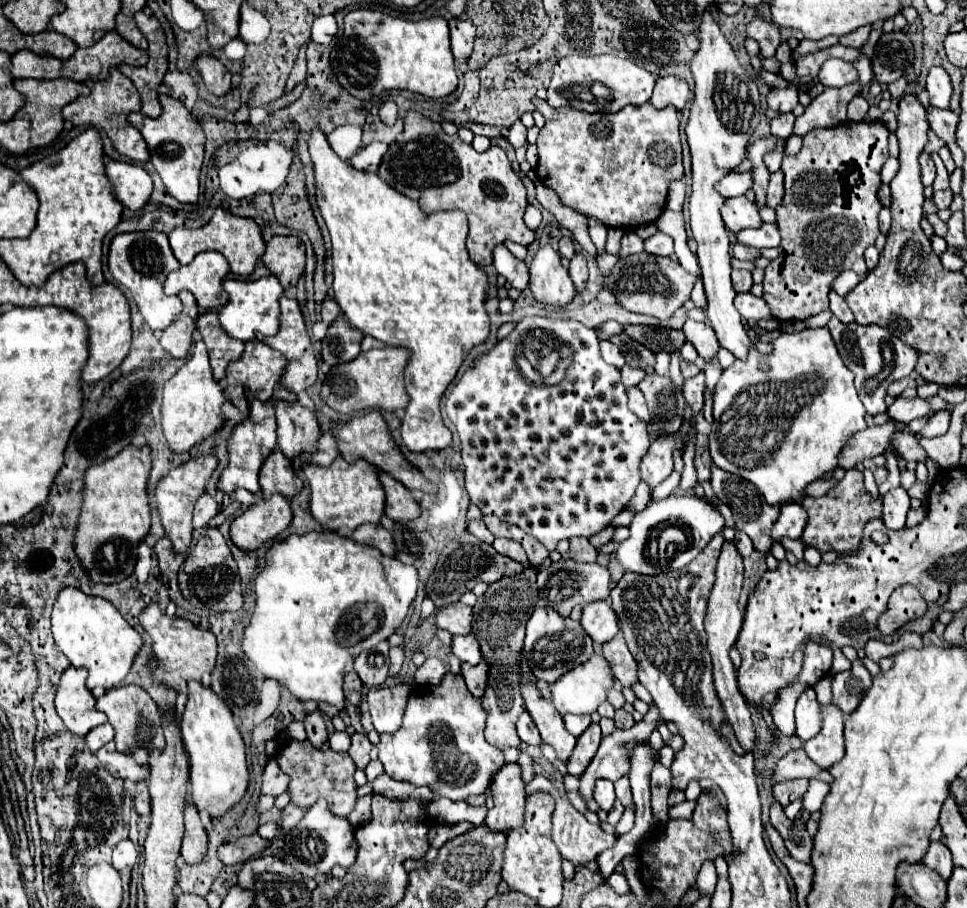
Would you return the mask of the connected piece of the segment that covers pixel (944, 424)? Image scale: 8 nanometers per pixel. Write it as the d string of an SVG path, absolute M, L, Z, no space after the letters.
M936 411L926 427L922 429L922 437L938 437L938 435L944 435L948 431L948 423L950 423L950 411Z

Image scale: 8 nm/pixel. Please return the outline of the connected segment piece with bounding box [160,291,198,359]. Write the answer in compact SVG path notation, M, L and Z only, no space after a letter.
M180 291L178 297L184 303L184 311L174 319L174 323L162 333L160 345L176 359L186 359L190 345L192 345L192 333L196 331L196 319L198 319L198 305L190 291Z

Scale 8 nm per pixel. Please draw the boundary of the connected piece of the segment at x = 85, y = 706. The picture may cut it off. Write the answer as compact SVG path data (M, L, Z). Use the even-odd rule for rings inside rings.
M68 667L60 679L56 693L56 711L70 733L86 735L90 729L106 723L106 715L96 711L96 699L86 687L88 673L78 667Z

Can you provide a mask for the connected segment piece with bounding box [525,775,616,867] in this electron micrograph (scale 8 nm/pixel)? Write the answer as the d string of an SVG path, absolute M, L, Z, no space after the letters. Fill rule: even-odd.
M542 775L535 776L531 782L526 784L525 790L527 795L531 795L537 791L544 791L556 799L556 811L554 811L554 817L552 817L552 823L554 823L554 825L552 825L552 839L554 839L556 847L560 849L562 859L568 859L574 867L578 867L578 865L588 865L592 859L596 859L598 853L602 853L604 849L610 849L610 847L614 845L616 837L610 835L610 833L606 833L602 827L588 823L588 819L586 819L582 813L578 813L578 811L560 795L560 791L556 789L548 778Z

